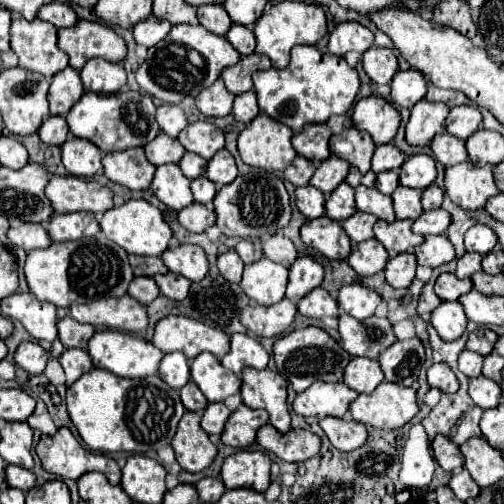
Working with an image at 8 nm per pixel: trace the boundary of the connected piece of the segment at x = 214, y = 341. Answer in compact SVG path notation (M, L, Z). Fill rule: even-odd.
M169 315L155 325L153 345L163 353L181 351L187 359L193 359L203 351L221 359L229 351L229 337L223 331L207 327L195 319Z

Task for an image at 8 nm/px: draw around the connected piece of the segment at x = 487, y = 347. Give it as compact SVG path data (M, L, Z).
M479 327L475 329L473 333L469 333L469 339L467 339L467 349L469 351L475 351L479 355L489 355L493 351L493 345L497 341L497 333L487 329L487 327Z

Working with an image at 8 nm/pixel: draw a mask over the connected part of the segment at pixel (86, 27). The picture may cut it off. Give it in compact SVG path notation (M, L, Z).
M83 19L75 27L59 29L57 45L69 55L69 65L75 69L81 69L93 57L115 63L123 63L127 57L125 41L111 27Z

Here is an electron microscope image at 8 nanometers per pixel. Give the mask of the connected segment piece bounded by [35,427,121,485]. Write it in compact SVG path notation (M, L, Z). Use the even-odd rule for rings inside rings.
M59 427L55 435L41 435L35 447L43 469L67 479L79 479L89 471L101 471L111 485L119 485L121 469L109 455L85 449L67 427Z

